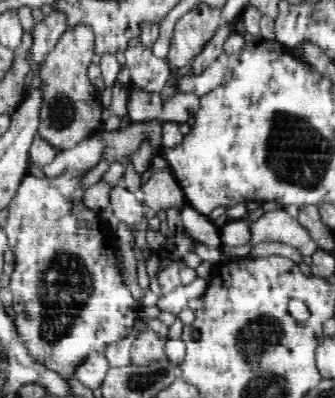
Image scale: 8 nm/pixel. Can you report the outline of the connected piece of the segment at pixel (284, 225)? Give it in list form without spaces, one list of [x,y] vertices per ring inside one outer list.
[[[282,209],[266,212],[256,220],[250,220],[248,216],[242,221],[250,229],[250,240],[241,247],[226,250],[230,253],[248,254],[254,246],[269,242],[294,246],[303,256],[312,257],[319,249],[309,230]]]

